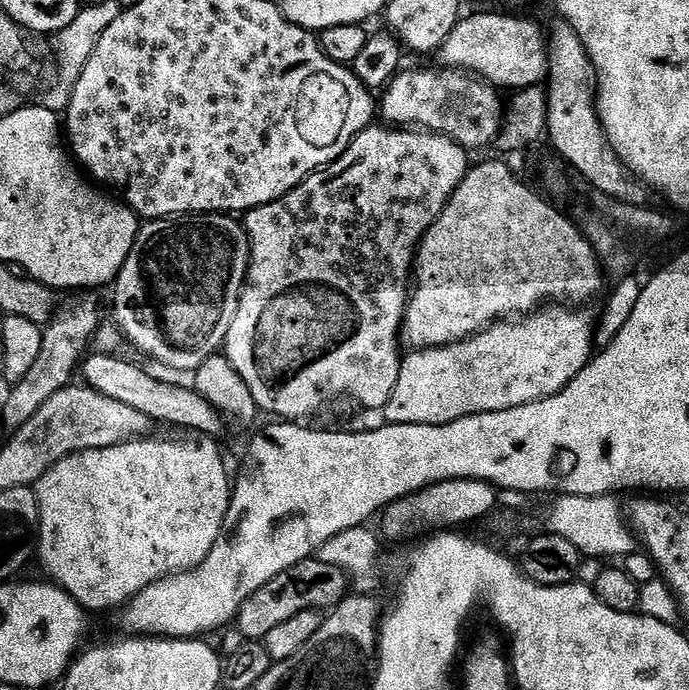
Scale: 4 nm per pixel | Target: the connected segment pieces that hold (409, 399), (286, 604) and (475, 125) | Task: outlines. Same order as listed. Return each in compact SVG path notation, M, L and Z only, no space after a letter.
M545 306L523 317L519 322L497 322L484 332L479 332L477 336L471 336L468 340L459 340L457 344L446 344L443 348L422 348L411 351L401 359L400 373L398 374L398 382L394 386L394 394L390 394L390 402L386 402L386 406L382 409L383 423L449 424L458 418L481 416L484 412L514 410L518 406L526 406L551 396L557 396L575 376L582 374L582 370L594 355L594 320L584 312L587 311L573 310L568 306Z
M315 558L303 560L290 566L290 570L282 570L278 578L270 578L270 582L262 586L262 590L254 590L254 594L250 594L246 602L242 602L234 628L244 635L245 641L263 642L266 634L274 630L274 626L294 618L294 614L331 610L349 595L349 592L350 581L342 570L338 570L336 566L326 566L326 562Z
M407 70L401 71L399 74L392 77L390 83L383 89L382 95L378 100L378 116L380 116L385 125L395 126L401 130L408 130L415 126L417 129L425 132L436 132L439 136L453 140L458 146L462 146L465 150L473 150L472 148L484 148L487 144L495 145L501 132L501 124L504 123L506 104L503 100L500 101L501 93L493 88L491 84L485 84L483 80L466 72L459 70L439 70L440 72L412 72L408 73Z

